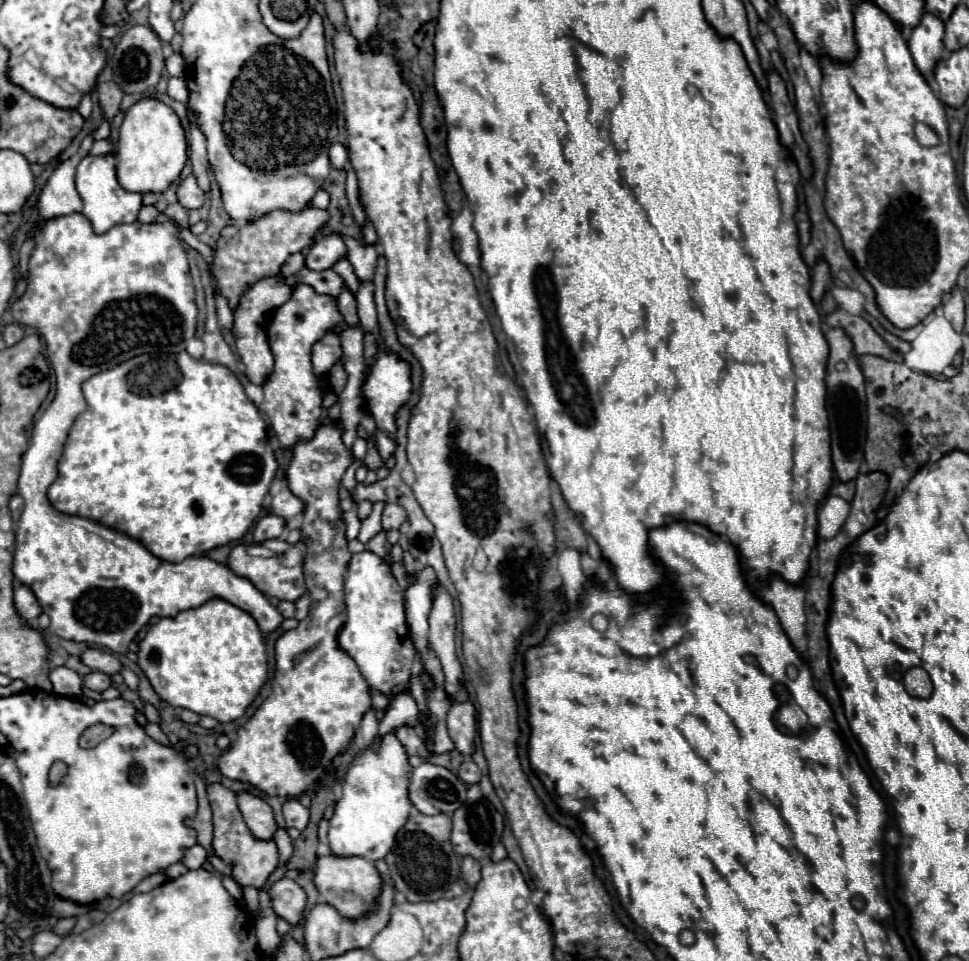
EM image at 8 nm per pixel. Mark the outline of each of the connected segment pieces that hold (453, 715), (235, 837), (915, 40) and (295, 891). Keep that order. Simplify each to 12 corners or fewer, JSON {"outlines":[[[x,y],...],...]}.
{"outlines":[[[453,702],[447,712],[449,736],[461,754],[473,752],[475,708]],[[209,786],[213,850],[235,882],[261,888],[275,842],[251,836],[225,786]],[[929,12],[911,30],[909,50],[925,78],[945,50],[945,24]],[[281,878],[269,896],[275,914],[297,926],[307,904],[295,880]]]}

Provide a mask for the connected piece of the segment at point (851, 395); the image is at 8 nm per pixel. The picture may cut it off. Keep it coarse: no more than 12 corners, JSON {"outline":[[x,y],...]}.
{"outline":[[841,328],[825,332],[833,468],[865,462],[865,378]]}

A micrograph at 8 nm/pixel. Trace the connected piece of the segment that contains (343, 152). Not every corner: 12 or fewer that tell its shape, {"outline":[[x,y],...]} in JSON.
{"outline":[[333,144],[329,150],[331,166],[343,170],[347,164],[347,148]]}

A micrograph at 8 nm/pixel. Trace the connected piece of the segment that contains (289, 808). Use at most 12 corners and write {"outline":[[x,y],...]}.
{"outline":[[291,798],[283,804],[287,826],[303,830],[309,810]]}

